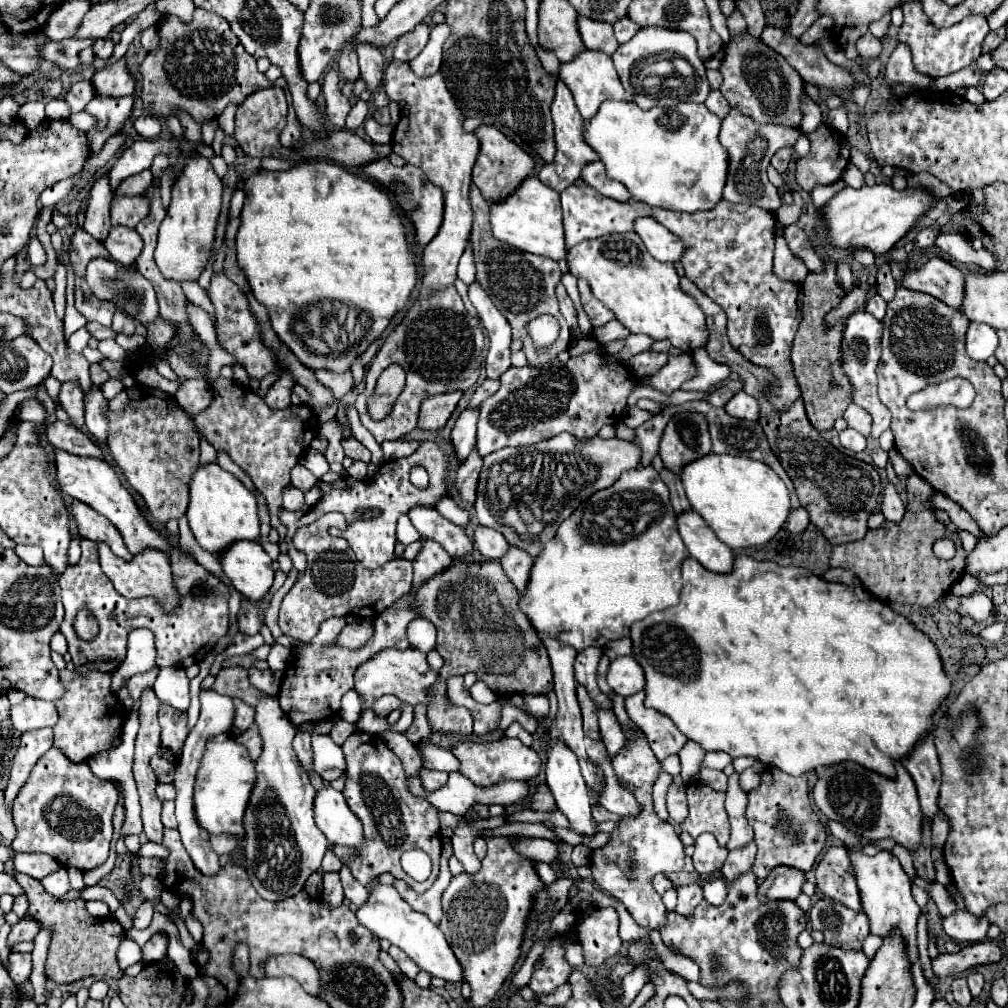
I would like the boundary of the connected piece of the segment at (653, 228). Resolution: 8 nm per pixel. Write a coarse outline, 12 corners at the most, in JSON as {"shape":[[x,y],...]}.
{"shape":[[647,217],[635,233],[657,261],[677,263],[687,249],[667,227]]}

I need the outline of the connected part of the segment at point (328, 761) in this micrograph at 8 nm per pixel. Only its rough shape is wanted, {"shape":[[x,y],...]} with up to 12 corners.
{"shape":[[309,723],[293,725],[309,731],[315,751],[315,771],[339,767],[345,771],[343,751],[329,735],[315,733]]}

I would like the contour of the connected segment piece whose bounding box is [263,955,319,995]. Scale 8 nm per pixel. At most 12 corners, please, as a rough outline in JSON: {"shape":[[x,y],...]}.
{"shape":[[269,955],[267,977],[289,975],[319,995],[319,971],[299,955]]}

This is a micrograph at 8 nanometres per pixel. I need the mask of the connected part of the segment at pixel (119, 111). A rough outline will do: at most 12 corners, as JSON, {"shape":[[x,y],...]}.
{"shape":[[97,95],[87,113],[99,127],[87,133],[91,153],[131,117],[133,95]]}

